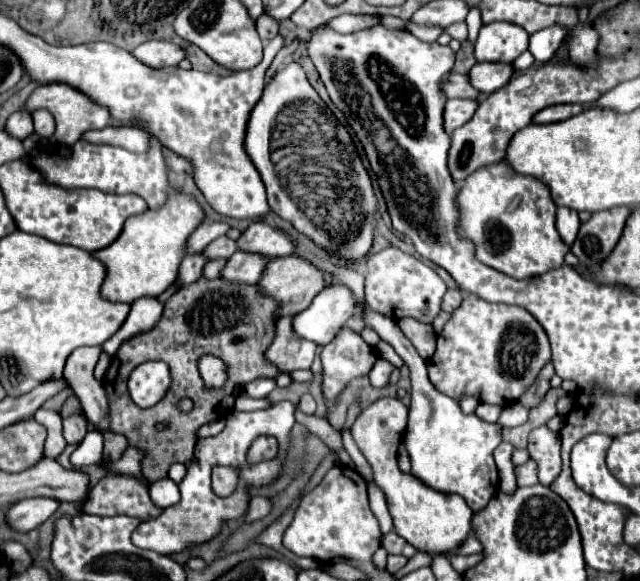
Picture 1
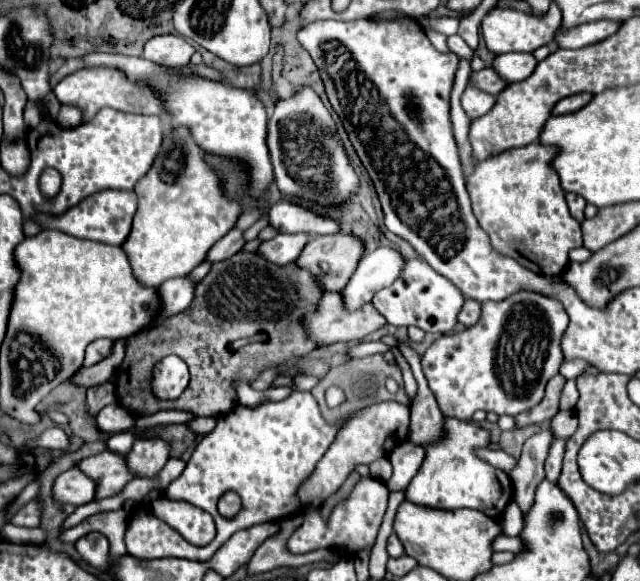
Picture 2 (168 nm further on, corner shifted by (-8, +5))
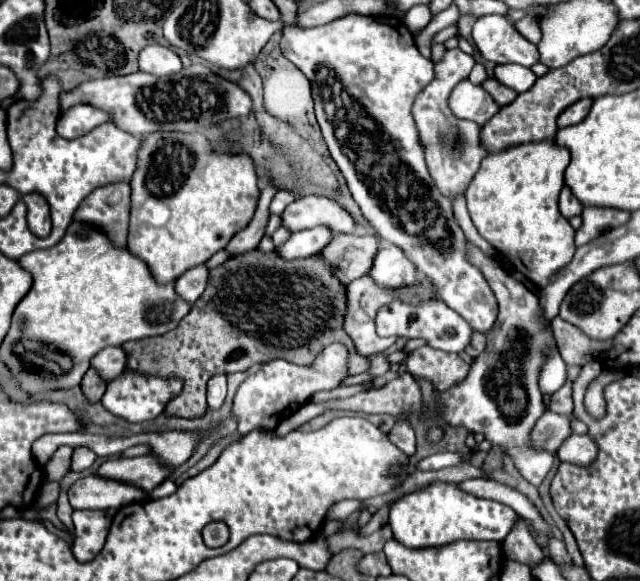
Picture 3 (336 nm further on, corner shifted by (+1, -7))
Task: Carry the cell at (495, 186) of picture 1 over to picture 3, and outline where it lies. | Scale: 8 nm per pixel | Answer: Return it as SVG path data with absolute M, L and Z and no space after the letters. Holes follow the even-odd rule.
M554 140L518 144L518 146L486 156L480 164L476 178L466 190L468 212L478 234L486 242L490 242L494 250L506 254L516 272L524 274L530 282L534 282L540 288L548 284L554 272L558 272L572 260L574 250L576 250L574 228L568 224L566 218L560 216L560 210L558 210L558 196L564 186L564 170L568 162L570 162L568 148L558 146Z

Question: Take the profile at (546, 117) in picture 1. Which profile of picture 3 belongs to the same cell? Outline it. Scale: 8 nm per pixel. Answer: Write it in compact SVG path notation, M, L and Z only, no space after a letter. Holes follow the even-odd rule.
M584 98L584 100L578 100L576 104L572 104L570 108L566 108L560 118L558 118L558 128L566 128L566 126L574 126L578 122L582 122L588 112L592 108L592 100L590 98Z

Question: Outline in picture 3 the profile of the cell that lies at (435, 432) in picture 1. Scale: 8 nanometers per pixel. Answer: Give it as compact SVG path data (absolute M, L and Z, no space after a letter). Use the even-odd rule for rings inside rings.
M434 482L424 490L410 492L396 500L390 508L390 528L394 540L402 546L420 550L420 548L440 548L458 540L494 540L502 542L518 520L518 514L500 502L476 498L462 492L456 484ZM452 536L452 538L448 538Z

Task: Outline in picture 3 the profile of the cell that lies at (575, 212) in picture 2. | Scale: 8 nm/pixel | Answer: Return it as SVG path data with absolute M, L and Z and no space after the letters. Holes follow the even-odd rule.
M562 188L560 192L560 212L564 218L572 218L572 216L578 216L582 214L582 204L578 202L578 198L570 192L570 188Z

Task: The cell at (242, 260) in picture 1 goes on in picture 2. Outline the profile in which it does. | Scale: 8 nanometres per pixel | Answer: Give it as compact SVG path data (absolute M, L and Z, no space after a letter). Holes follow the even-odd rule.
M277 234L273 240L261 242L257 252L259 256L263 256L263 260L271 260L273 264L283 266L283 264L293 262L299 256L307 240L309 240L307 234L293 234L293 236Z

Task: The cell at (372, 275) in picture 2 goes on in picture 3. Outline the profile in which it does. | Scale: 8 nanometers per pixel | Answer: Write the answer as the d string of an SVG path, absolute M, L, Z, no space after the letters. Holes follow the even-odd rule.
M388 246L376 254L370 276L380 286L402 288L402 286L410 286L416 282L418 268L414 268L414 264L410 264L408 256L402 254L402 248Z

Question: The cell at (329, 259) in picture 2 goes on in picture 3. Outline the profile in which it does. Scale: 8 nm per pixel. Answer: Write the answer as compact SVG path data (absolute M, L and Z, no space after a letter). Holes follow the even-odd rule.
M336 234L332 242L322 250L322 256L330 266L334 266L334 274L344 284L366 276L372 268L374 256L380 248L380 240L376 234L370 236L352 236L352 234Z

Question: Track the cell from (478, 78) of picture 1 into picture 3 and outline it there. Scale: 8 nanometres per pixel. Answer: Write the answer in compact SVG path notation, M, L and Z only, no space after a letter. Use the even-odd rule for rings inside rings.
M500 64L494 70L494 78L504 86L514 88L516 92L526 92L528 88L532 88L538 76L530 68L520 64Z

